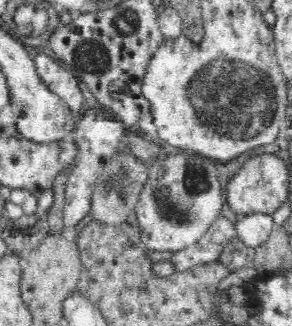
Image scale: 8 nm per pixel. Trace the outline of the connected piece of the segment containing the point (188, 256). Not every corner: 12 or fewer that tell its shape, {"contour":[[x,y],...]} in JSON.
{"contour":[[219,215],[198,243],[173,253],[182,274],[218,260],[235,225]]}

